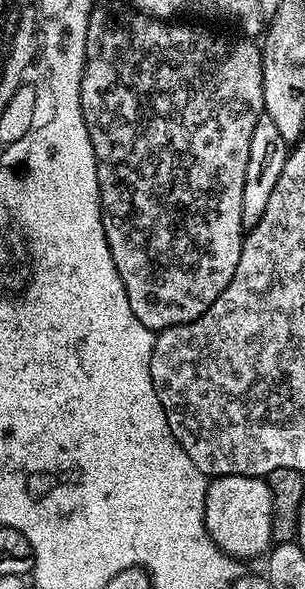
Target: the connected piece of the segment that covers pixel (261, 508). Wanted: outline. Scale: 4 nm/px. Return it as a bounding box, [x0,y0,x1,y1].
[205,475,273,561]

